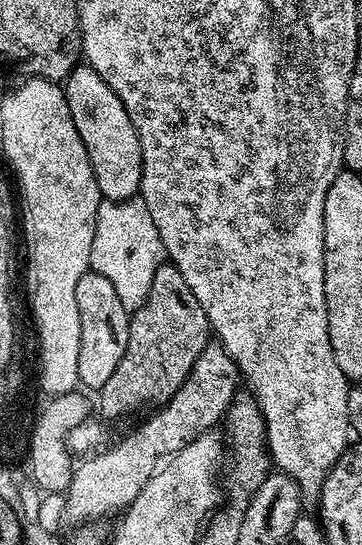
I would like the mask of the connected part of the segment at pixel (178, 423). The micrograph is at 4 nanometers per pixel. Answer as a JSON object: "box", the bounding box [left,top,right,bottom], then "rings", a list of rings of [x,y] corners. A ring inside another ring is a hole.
{"box":[64,342,238,526],"rings":[[[210,342],[203,354],[195,358],[195,366],[189,371],[183,386],[179,386],[179,390],[160,410],[154,411],[157,413],[150,420],[139,425],[130,436],[106,452],[98,451],[74,467],[69,491],[64,493],[64,519],[70,520],[70,525],[80,526],[94,518],[101,518],[97,516],[109,516],[112,512],[124,513],[135,502],[135,498],[139,498],[143,486],[147,486],[153,473],[169,457],[224,421],[225,413],[238,395],[237,380],[237,364],[231,354],[227,354],[220,343]]]}

